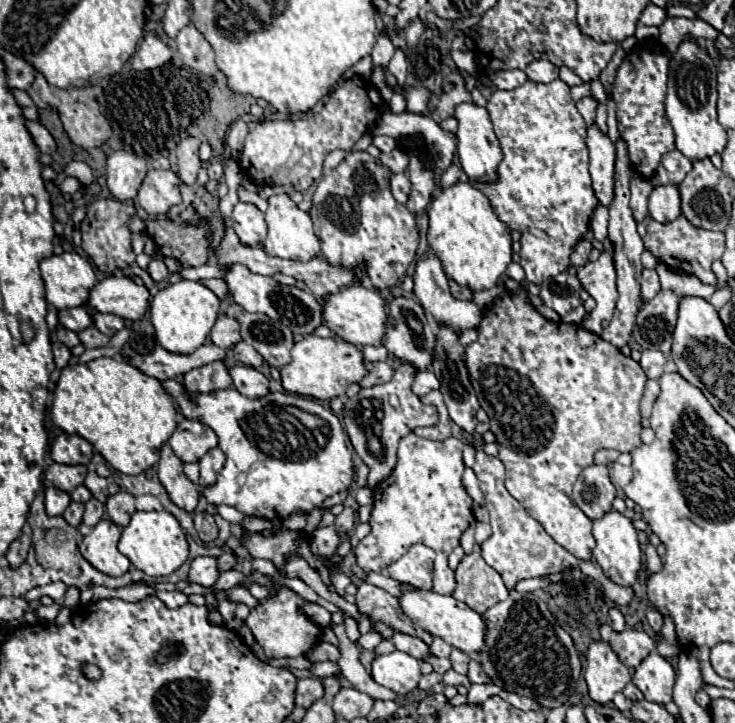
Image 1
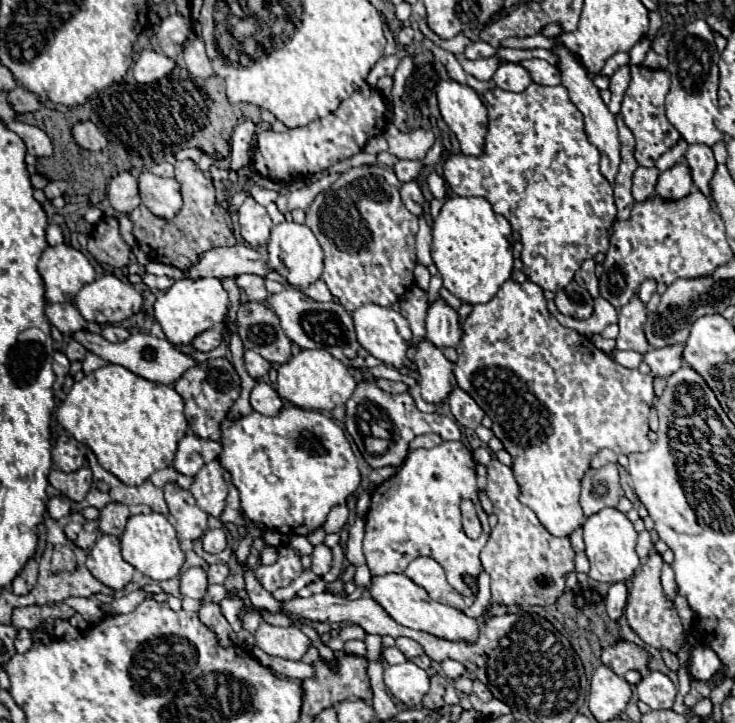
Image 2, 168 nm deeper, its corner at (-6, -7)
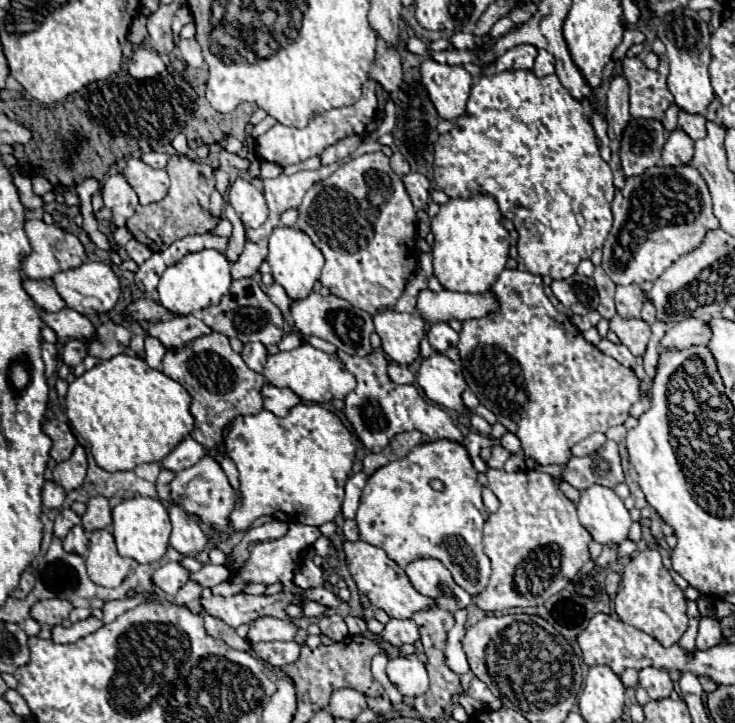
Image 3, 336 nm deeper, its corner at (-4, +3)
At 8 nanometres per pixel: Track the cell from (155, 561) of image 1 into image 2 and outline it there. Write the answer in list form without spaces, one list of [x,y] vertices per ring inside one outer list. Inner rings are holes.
[[[158,512],[130,516],[124,534],[120,536],[120,546],[122,546],[122,558],[142,574],[150,576],[152,580],[170,580],[180,574],[180,568],[184,564],[184,554],[180,550],[174,526],[168,522],[166,516]]]

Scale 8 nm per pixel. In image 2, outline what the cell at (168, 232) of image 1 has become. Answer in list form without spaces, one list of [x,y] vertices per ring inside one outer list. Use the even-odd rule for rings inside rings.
[[[192,160],[176,162],[174,178],[180,184],[184,204],[172,220],[166,220],[166,218],[150,220],[150,212],[140,212],[138,208],[130,214],[130,220],[134,224],[134,238],[138,246],[148,254],[150,260],[166,262],[180,270],[186,270],[188,266],[192,266],[192,262],[196,262],[198,254],[202,254],[204,250],[210,250],[216,246],[234,246],[236,238],[232,230],[228,228],[228,224],[224,222],[224,216],[220,214],[212,180],[206,178]]]

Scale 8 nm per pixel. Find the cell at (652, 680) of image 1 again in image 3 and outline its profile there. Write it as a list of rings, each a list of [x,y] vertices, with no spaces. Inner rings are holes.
[[[662,668],[640,670],[640,686],[650,694],[652,700],[662,700],[672,694],[672,678]]]

